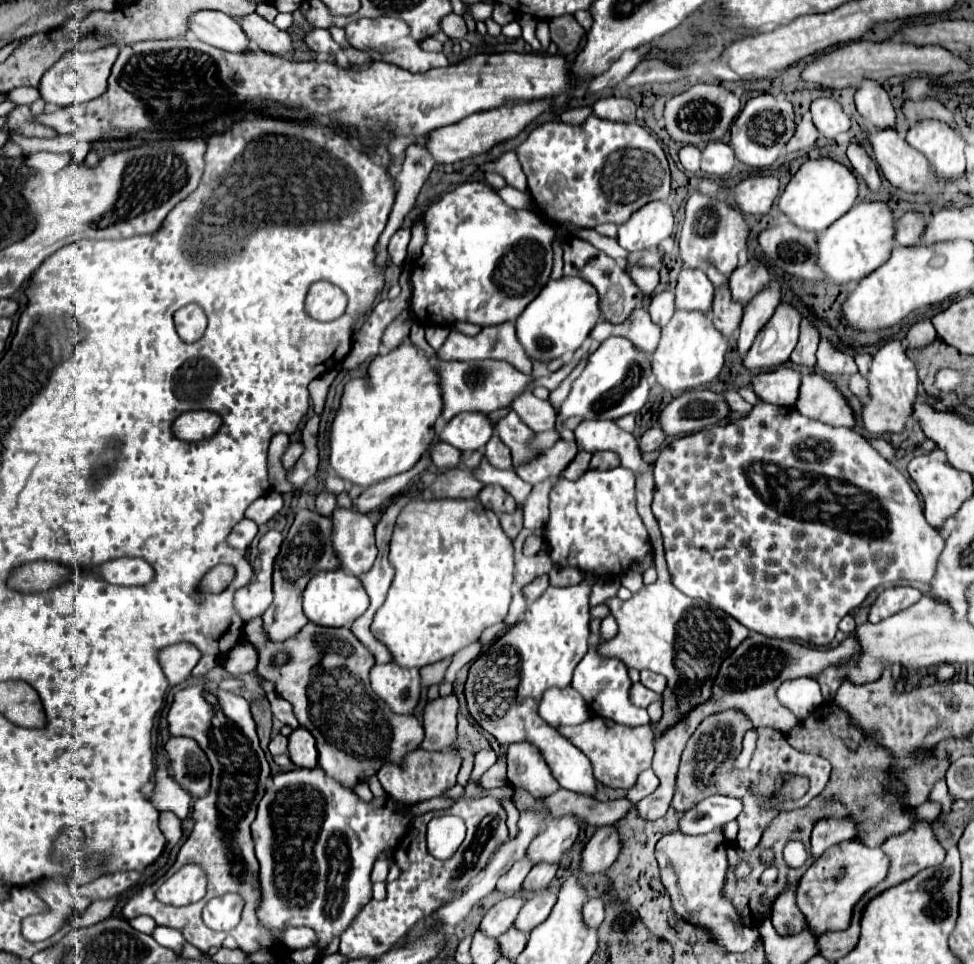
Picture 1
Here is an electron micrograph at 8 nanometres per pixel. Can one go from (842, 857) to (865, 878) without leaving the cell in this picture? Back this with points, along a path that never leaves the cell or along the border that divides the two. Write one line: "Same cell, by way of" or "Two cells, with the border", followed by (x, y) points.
Same cell, by way of (867, 867)

